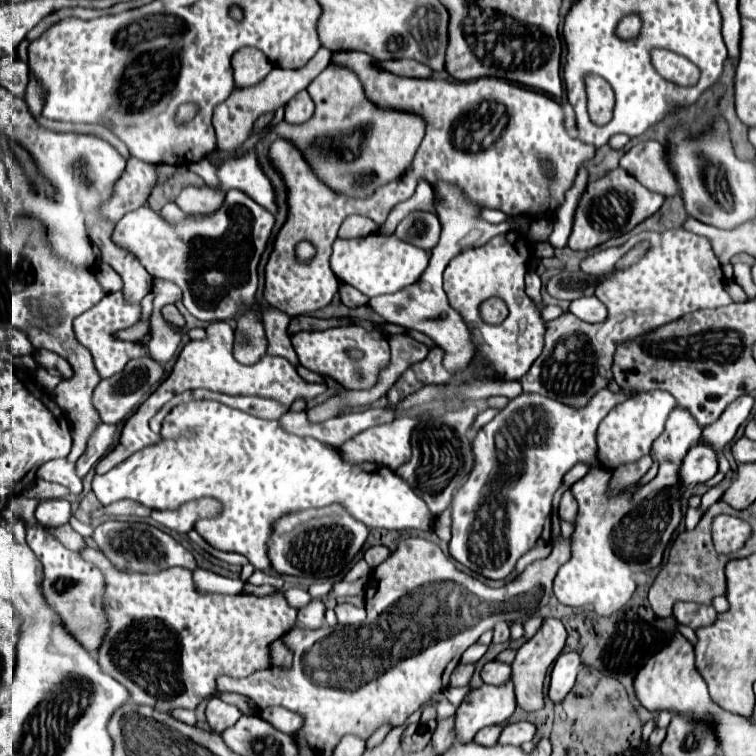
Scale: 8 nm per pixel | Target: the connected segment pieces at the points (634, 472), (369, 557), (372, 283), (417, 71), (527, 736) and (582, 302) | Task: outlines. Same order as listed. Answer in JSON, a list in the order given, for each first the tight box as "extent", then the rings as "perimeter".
[{"extent":[611,455,653,489],"perimeter":[[[647,455],[647,457],[641,457],[637,463],[621,465],[619,469],[613,471],[613,481],[611,481],[611,485],[613,485],[615,489],[621,489],[621,487],[625,487],[625,485],[637,483],[637,481],[649,471],[651,463],[653,463],[653,461],[651,461],[651,457]]]},{"extent":[363,545,389,569],"perimeter":[[[381,545],[369,547],[369,549],[365,551],[365,555],[363,555],[363,559],[367,561],[367,565],[369,565],[371,569],[379,567],[387,557],[389,557],[389,549],[387,549],[387,547],[381,547]]]},{"extent":[331,233,429,297],"perimeter":[[[371,233],[361,239],[337,239],[333,243],[331,269],[341,283],[353,285],[367,297],[377,297],[397,293],[419,281],[419,277],[429,265],[429,258],[429,251],[419,249],[407,241],[401,241],[395,235]]]},{"extent":[379,59,433,77],"perimeter":[[[391,59],[391,61],[379,61],[379,67],[393,73],[393,75],[399,75],[399,77],[429,77],[433,71],[419,63],[419,61],[413,61],[413,59]]]},{"extent":[499,721,537,745],"perimeter":[[[519,721],[503,727],[503,733],[499,737],[501,745],[523,745],[527,741],[533,741],[537,735],[537,727],[529,721]]]},{"extent":[569,295,607,323],"perimeter":[[[595,295],[593,297],[581,297],[581,299],[571,301],[569,311],[575,317],[579,317],[581,321],[587,321],[587,323],[601,323],[607,317],[605,305]]]}]

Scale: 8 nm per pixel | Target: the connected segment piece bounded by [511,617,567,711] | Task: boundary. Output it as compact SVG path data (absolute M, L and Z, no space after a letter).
M547 617L543 627L521 645L521 649L517 651L517 657L513 661L513 687L515 687L515 697L517 697L517 705L525 711L539 711L543 707L543 685L545 685L545 675L547 669L553 665L553 661L557 659L557 655L561 653L561 649L565 647L565 639L567 639L567 631L563 627L563 623L555 617Z

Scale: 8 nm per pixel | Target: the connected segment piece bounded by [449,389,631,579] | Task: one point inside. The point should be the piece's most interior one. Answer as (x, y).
(521, 457)

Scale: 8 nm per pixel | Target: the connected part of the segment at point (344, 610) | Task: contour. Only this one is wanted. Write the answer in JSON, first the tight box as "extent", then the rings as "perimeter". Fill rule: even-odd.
{"extent":[335,603,365,627],"perimeter":[[[345,603],[345,605],[337,605],[337,607],[335,607],[335,613],[337,613],[337,621],[339,621],[339,625],[359,627],[359,625],[365,623],[365,609],[353,607],[353,605],[349,605],[349,603]]]}

